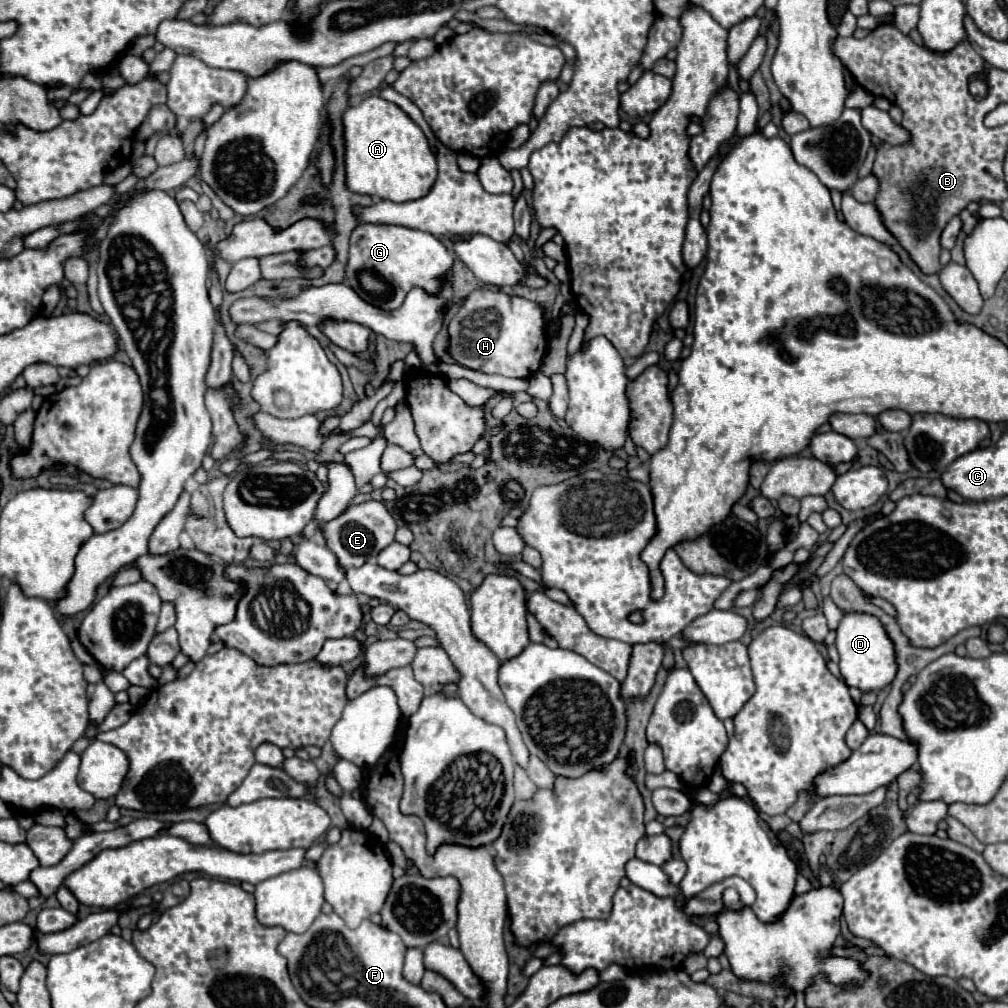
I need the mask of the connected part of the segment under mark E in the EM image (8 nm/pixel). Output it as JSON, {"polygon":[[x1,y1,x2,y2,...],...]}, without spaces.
{"polygon":[[367,501,361,505,349,505,341,517,335,517,321,529,325,545,335,553,341,567,361,567,365,563,373,563,381,549,393,543,398,525,383,501]]}

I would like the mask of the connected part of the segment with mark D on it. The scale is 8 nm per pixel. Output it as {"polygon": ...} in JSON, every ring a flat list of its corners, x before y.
{"polygon":[[845,613,837,627,837,641,835,647,839,651,839,669,845,677,847,685,859,687,861,691,879,691,897,675,897,661,895,661,895,647,889,639,883,623,869,613]]}

